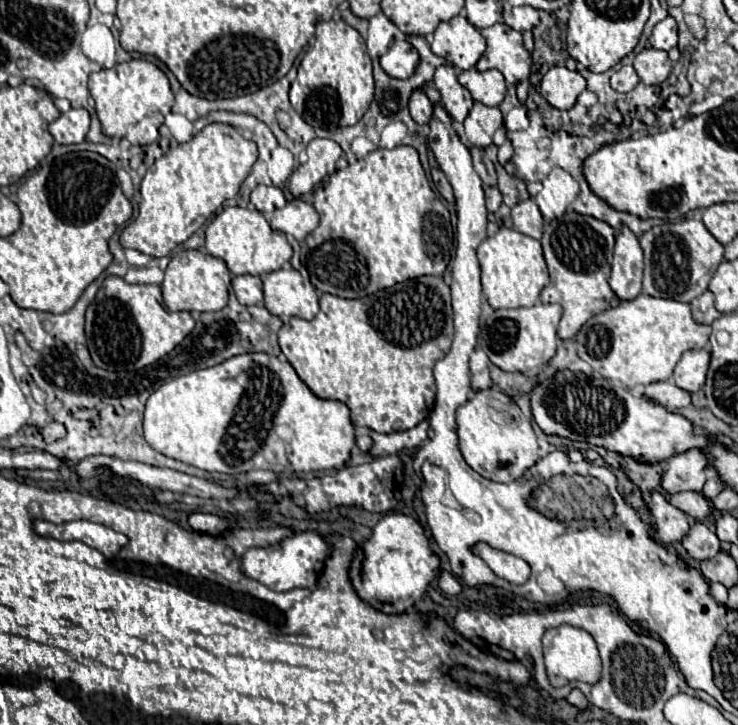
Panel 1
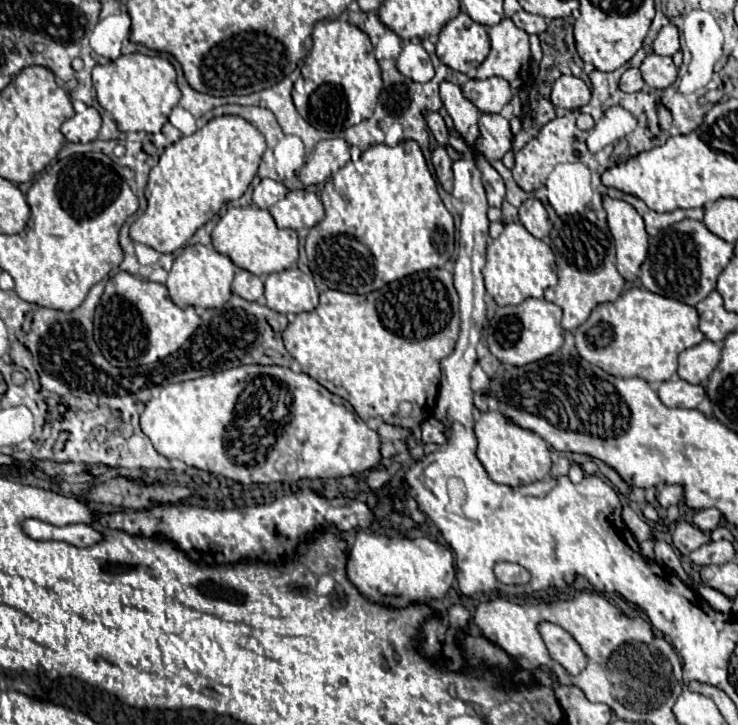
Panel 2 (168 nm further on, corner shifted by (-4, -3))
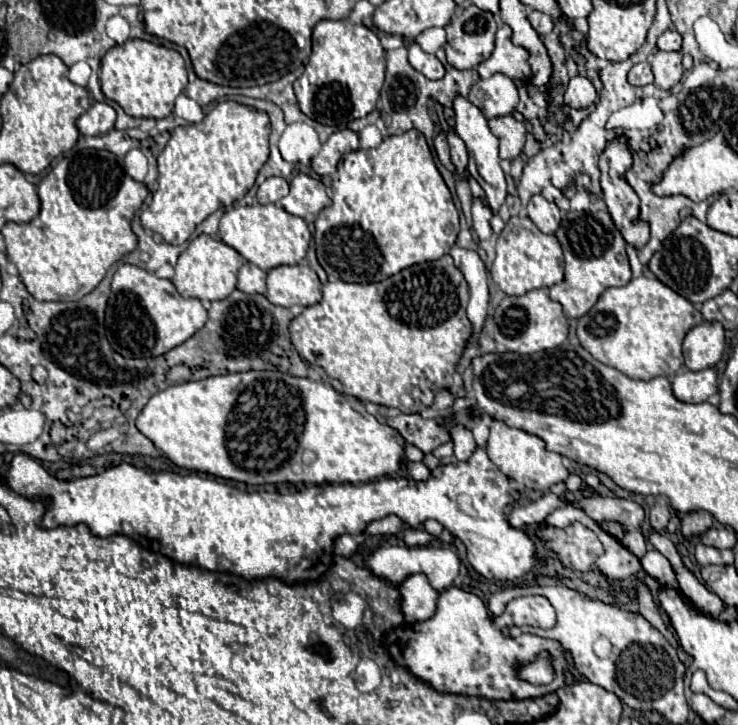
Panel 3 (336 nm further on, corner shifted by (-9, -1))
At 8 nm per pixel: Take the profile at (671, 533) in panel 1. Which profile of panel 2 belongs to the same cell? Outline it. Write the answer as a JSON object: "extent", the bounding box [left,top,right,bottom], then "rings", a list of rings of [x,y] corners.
{"extent":[672,520,710,556],"rings":[[[682,520],[682,522],[676,522],[672,528],[672,542],[682,552],[682,556],[688,556],[692,550],[700,548],[702,544],[708,544],[710,536],[704,534],[700,528]]]}

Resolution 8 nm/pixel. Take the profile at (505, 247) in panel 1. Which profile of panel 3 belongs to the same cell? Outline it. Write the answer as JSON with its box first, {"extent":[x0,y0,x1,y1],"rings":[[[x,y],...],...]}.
{"extent":[491,216,563,296],"rings":[[[513,216],[505,224],[501,236],[497,238],[495,248],[497,248],[497,256],[495,256],[495,262],[491,266],[491,278],[507,296],[523,296],[529,290],[551,288],[563,280],[563,252],[561,252],[557,238],[551,234],[543,234],[527,216]]]}

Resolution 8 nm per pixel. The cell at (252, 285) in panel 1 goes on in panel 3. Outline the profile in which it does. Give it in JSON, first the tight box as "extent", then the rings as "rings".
{"extent":[237,262,267,294],"rings":[[[245,262],[239,270],[237,290],[245,294],[265,294],[265,278],[267,274],[263,270],[259,270],[255,264]]]}

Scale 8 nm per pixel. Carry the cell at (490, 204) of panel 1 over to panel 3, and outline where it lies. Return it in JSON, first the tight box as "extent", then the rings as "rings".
{"extent":[453,94,507,212],"rings":[[[457,94],[455,100],[453,100],[453,110],[455,110],[455,120],[457,120],[457,126],[455,126],[455,132],[459,134],[459,138],[465,142],[469,154],[473,154],[473,160],[477,164],[477,172],[481,176],[481,180],[477,180],[481,184],[481,188],[485,190],[485,198],[487,202],[491,204],[493,212],[499,210],[499,206],[505,202],[505,196],[507,196],[507,182],[505,182],[505,174],[499,166],[499,142],[497,138],[491,134],[489,126],[487,126],[487,118],[485,114],[475,106],[471,104],[465,96]]]}

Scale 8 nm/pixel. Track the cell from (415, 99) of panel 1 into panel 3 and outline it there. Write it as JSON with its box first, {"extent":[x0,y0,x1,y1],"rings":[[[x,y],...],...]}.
{"extent":[447,130,467,178],"rings":[[[453,130],[447,132],[447,142],[449,142],[449,146],[451,146],[451,160],[453,160],[453,164],[457,166],[457,176],[465,178],[465,174],[463,174],[463,170],[465,170],[465,166],[467,166],[465,142],[463,142]]]}

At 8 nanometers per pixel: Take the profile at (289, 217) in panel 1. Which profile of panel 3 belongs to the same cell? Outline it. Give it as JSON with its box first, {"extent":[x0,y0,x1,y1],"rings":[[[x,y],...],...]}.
{"extent":[279,174,331,218],"rings":[[[299,174],[291,180],[291,192],[279,202],[289,214],[305,218],[307,214],[317,216],[323,208],[331,204],[327,190],[321,180]]]}

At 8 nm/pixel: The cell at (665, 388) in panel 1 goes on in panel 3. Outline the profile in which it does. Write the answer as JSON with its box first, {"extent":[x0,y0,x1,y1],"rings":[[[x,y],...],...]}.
{"extent":[671,368,717,404],"rings":[[[715,368],[699,372],[683,370],[671,380],[671,386],[675,398],[681,402],[691,402],[691,404],[705,402],[711,394],[717,392],[717,370]]]}

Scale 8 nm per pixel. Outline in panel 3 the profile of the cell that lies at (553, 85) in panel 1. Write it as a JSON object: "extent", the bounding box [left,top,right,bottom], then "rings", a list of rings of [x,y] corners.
{"extent":[563,76,597,108],"rings":[[[585,76],[571,78],[569,86],[565,90],[565,96],[563,96],[563,100],[569,108],[587,108],[595,102],[595,98],[597,98],[597,92]]]}

